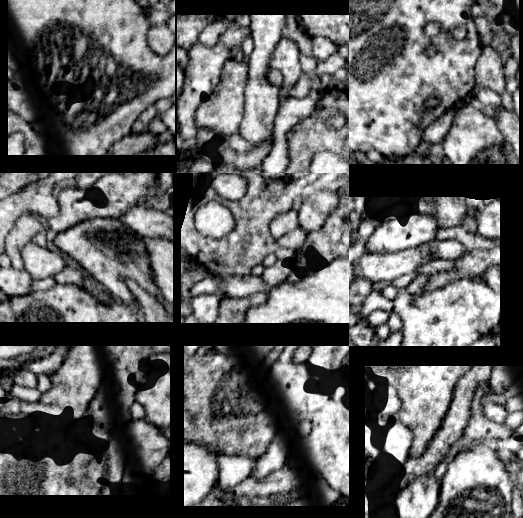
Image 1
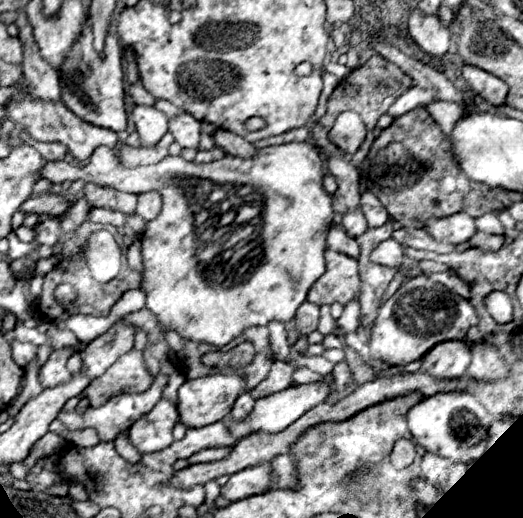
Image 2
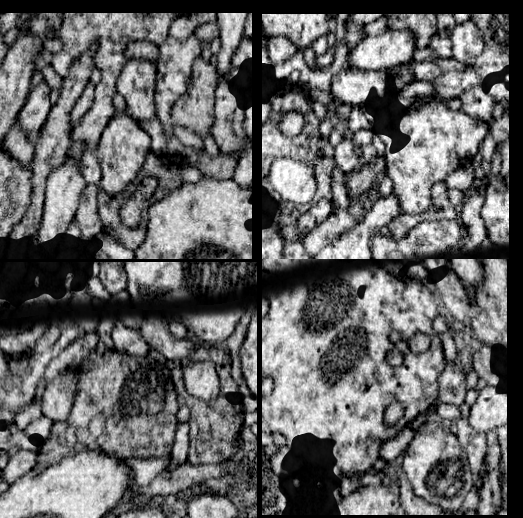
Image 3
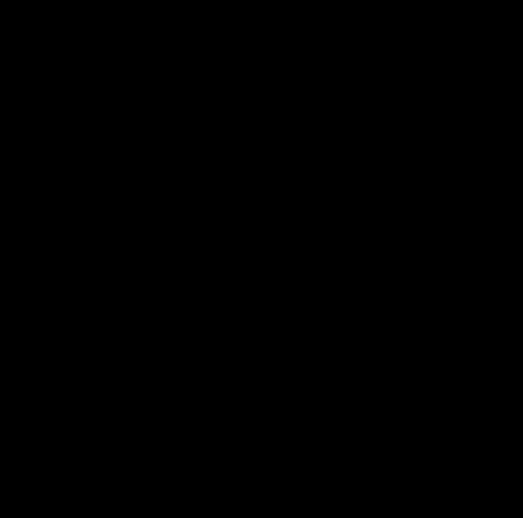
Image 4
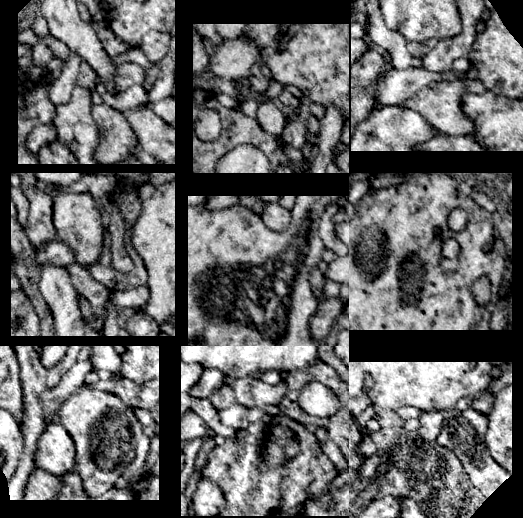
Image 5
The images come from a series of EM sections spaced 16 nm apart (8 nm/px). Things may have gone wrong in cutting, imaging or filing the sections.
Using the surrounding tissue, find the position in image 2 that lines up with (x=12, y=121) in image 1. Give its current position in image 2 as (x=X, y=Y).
(x=366, y=271)

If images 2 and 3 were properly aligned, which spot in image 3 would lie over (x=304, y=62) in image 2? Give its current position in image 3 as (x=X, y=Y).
(x=270, y=393)

